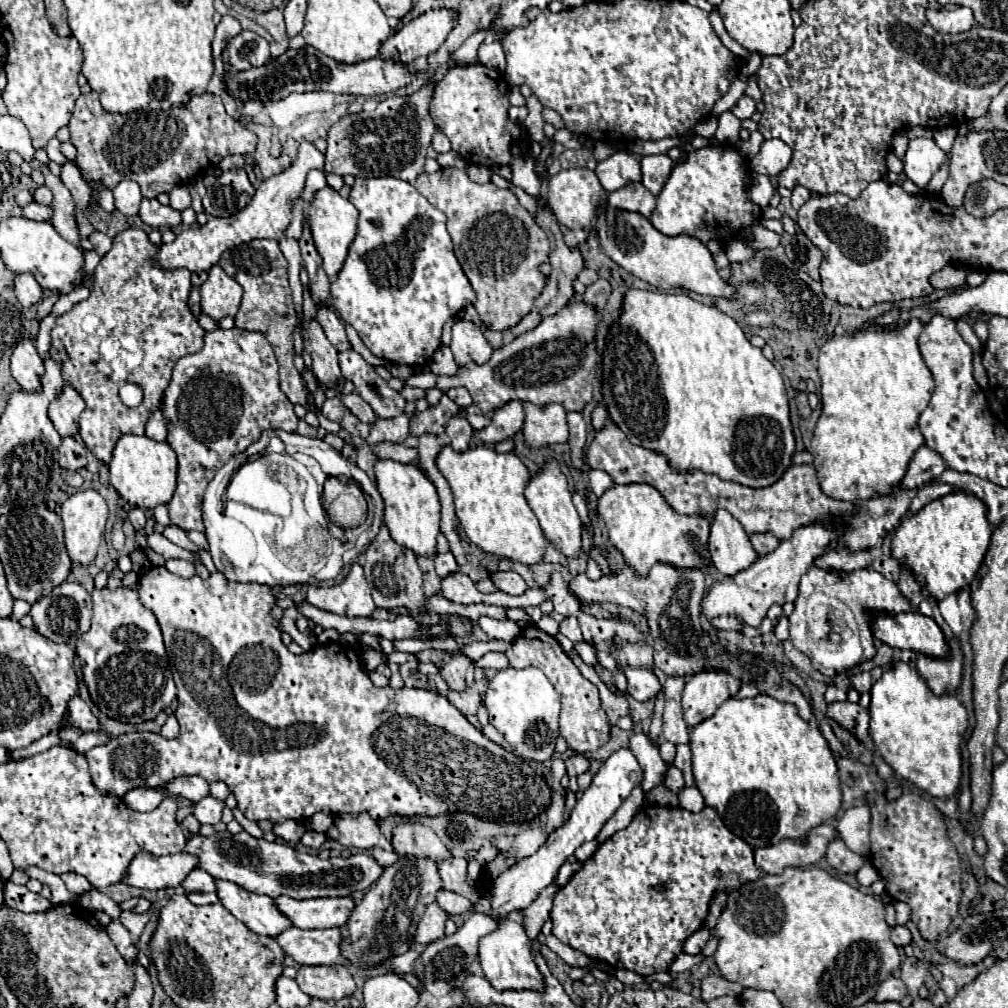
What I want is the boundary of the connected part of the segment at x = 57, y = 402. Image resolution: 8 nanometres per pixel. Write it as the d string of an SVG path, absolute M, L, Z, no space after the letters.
M64 383L62 391L48 407L48 417L52 419L56 431L62 437L74 435L78 431L78 417L80 411L84 411L84 407L84 399L78 395L78 391L70 383Z

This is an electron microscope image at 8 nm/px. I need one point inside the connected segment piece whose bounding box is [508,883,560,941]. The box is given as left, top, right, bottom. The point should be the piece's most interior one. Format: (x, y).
(533, 917)

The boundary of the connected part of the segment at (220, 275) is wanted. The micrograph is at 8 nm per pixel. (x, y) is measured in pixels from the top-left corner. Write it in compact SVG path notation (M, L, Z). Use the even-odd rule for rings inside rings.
M214 265L208 271L208 279L200 285L200 295L202 295L202 313L220 321L228 315L234 317L238 313L242 287L220 265Z

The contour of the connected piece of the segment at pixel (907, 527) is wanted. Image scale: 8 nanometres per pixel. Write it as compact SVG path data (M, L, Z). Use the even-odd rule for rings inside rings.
M964 491L950 493L924 505L918 513L912 513L898 525L892 537L892 555L900 565L914 571L926 593L934 601L942 601L950 593L958 593L972 583L980 563L986 555L992 537L984 503Z

